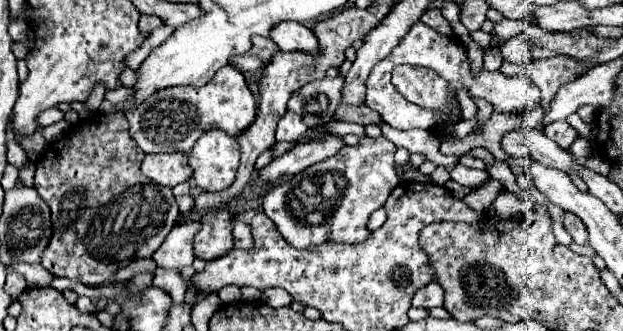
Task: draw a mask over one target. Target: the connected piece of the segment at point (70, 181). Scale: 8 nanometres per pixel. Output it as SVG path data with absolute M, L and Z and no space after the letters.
M96 114L90 120L78 122L60 140L56 140L36 164L34 188L52 208L52 240L42 254L42 266L54 276L66 276L74 282L102 286L134 258L152 256L180 214L172 188L154 184L154 180L142 176L140 162L144 152L134 144L128 132L124 114Z

